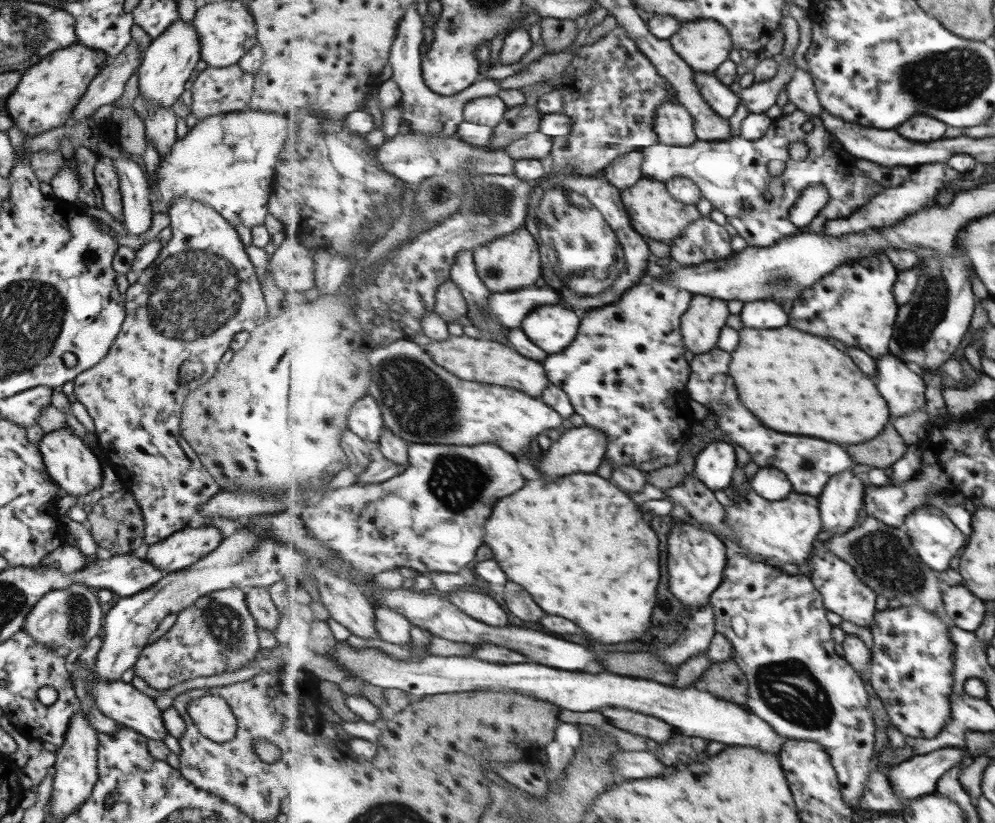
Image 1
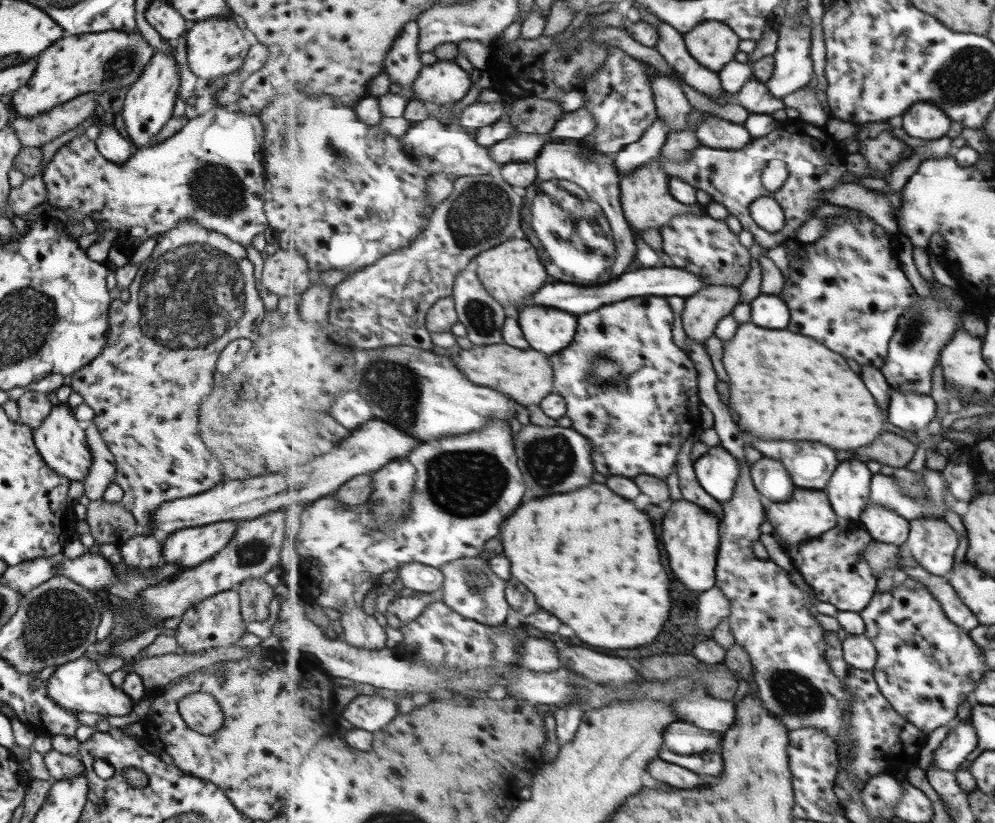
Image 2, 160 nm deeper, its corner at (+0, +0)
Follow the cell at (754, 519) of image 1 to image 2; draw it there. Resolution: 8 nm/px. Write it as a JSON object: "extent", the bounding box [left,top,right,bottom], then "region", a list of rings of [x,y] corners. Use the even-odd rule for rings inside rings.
{"extent":[765,487,837,546],"region":[[[796,487],[791,500],[783,502],[765,501],[767,522],[765,529],[777,537],[781,546],[798,545],[809,539],[817,539],[837,527],[837,516],[830,496],[823,490]]]}

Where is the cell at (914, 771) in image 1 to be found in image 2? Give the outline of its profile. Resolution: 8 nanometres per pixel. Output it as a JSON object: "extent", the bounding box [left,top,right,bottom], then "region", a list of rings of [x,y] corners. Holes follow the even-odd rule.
{"extent":[926,719,977,772],"region":[[[969,719],[957,721],[957,724],[950,728],[947,738],[944,738],[940,747],[935,750],[932,764],[926,771],[935,767],[954,772],[976,746],[977,737],[972,722]]]}

